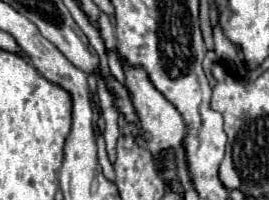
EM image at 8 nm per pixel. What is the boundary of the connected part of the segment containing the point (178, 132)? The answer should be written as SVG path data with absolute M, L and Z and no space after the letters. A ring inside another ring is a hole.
M119 59L119 61L123 67L123 73L125 73L125 85L133 97L133 105L135 105L137 113L141 115L141 125L145 127L145 133L147 133L147 149L153 155L157 155L157 151L161 151L161 147L177 147L177 161L185 163L185 151L181 151L181 139L185 137L185 123L183 123L179 111L155 89L147 71L141 65L131 67L123 59Z

